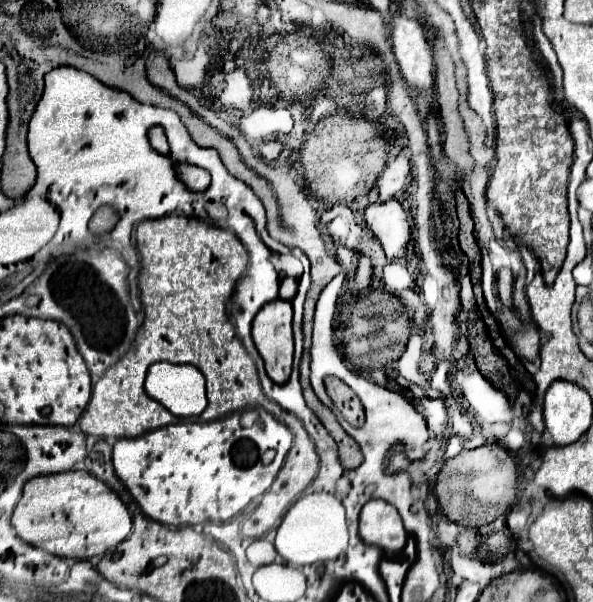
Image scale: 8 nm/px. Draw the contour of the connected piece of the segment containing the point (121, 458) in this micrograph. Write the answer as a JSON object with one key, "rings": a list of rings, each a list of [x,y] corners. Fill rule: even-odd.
{"rings":[[[265,410],[259,412],[259,418],[251,428],[243,428],[239,424],[239,412],[235,412],[213,422],[179,422],[151,430],[139,438],[121,438],[113,446],[113,466],[119,480],[127,486],[131,496],[151,520],[173,526],[199,524],[209,520],[227,522],[271,486],[285,454],[291,448],[291,438],[293,436],[289,428]],[[269,448],[275,450],[275,458],[269,466],[263,466],[261,454]]]}

